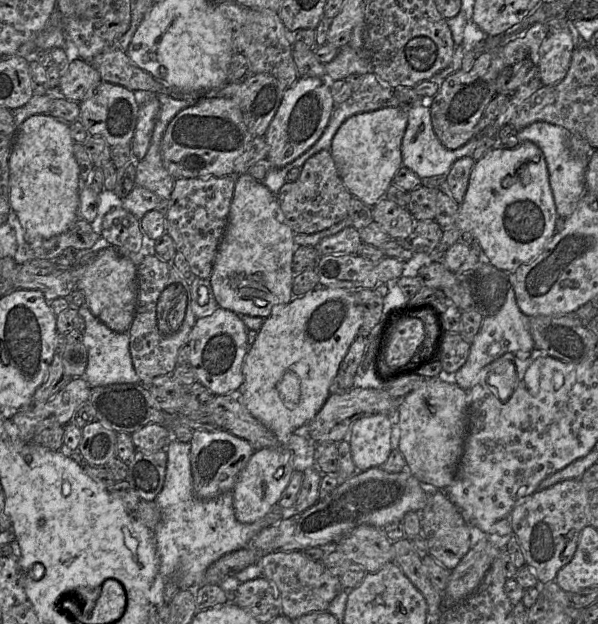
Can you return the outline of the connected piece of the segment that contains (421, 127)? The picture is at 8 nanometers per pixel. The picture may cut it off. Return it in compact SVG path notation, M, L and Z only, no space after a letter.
M429 100L427 103L414 103L410 105L407 127L402 139L402 165L413 171L421 180L445 176L456 160L471 156L478 143L478 136L473 136L458 149L445 148L433 130Z

